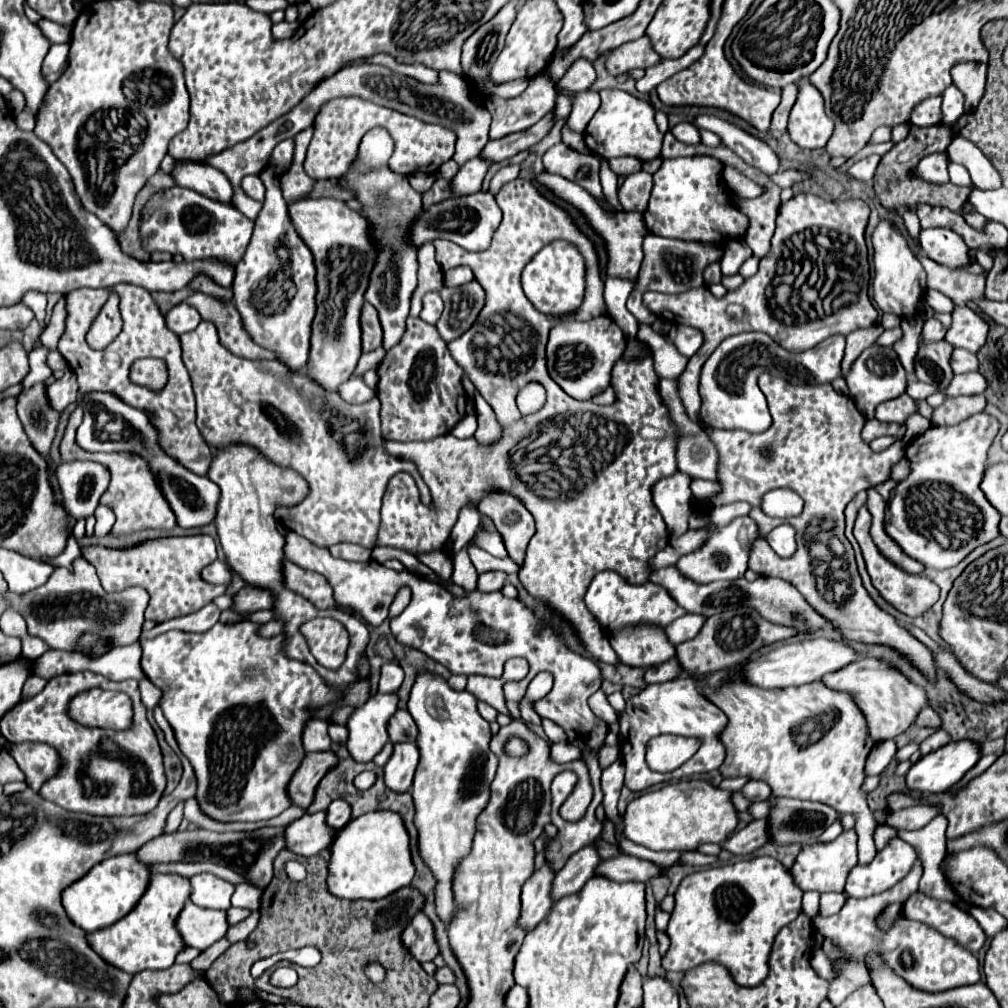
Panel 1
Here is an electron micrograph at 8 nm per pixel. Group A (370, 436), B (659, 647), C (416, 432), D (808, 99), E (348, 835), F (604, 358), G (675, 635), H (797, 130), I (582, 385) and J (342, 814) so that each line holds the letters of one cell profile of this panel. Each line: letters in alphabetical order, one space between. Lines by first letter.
A
B
C
D H
E
F I
G
J

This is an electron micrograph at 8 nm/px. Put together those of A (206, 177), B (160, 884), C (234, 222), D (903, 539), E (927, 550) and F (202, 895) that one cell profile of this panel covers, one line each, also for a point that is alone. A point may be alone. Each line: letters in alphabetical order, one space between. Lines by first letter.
A
B
C
D E
F

